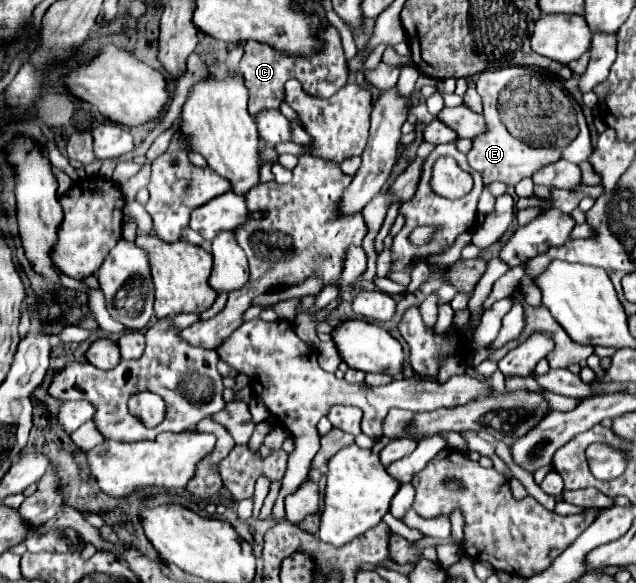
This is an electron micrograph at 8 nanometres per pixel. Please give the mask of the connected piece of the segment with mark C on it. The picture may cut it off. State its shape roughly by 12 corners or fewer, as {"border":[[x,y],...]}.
{"border":[[336,27],[318,55],[282,55],[248,41],[240,73],[250,113],[278,109],[284,83],[330,97],[348,81]]}

